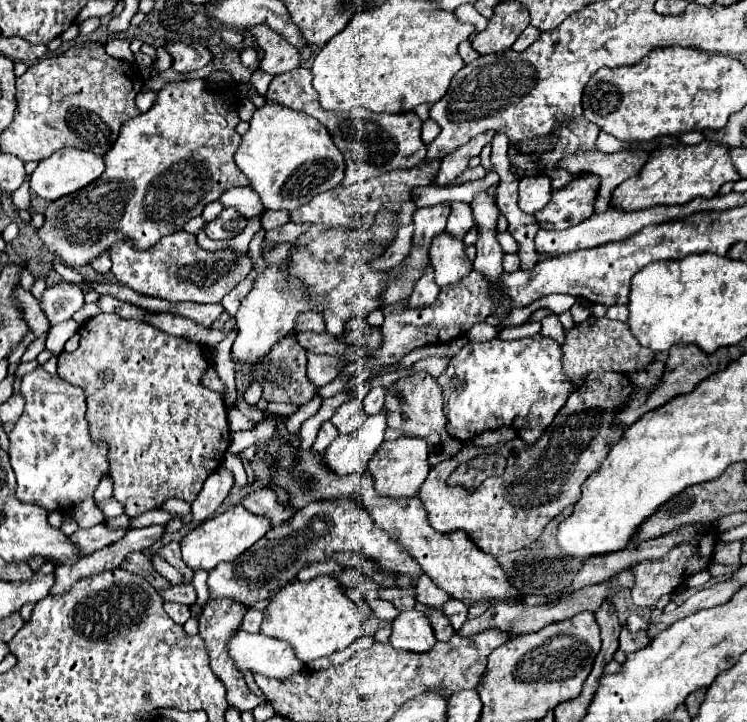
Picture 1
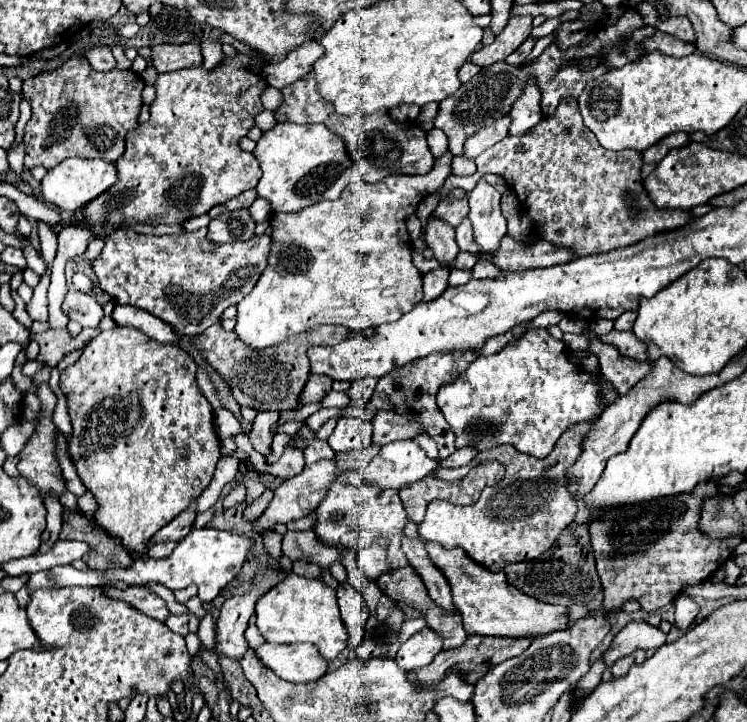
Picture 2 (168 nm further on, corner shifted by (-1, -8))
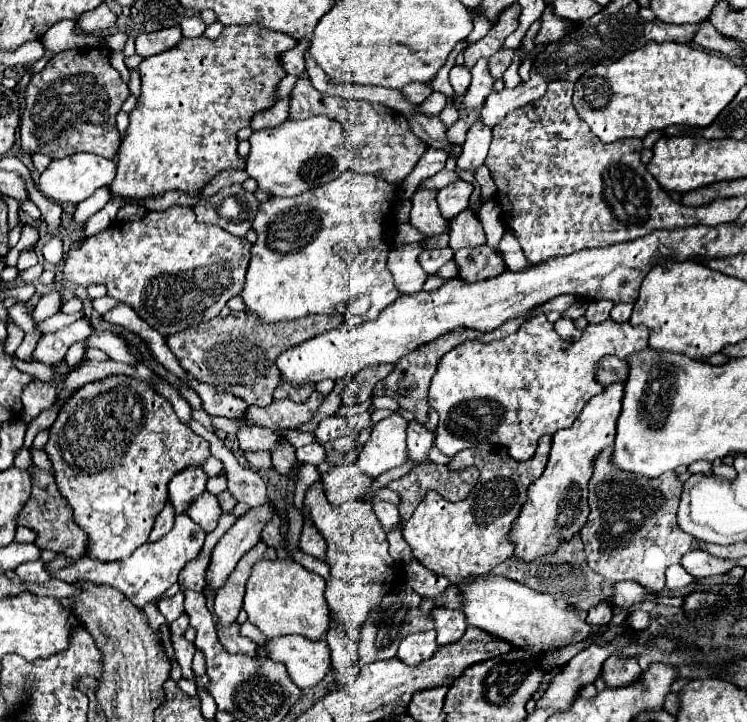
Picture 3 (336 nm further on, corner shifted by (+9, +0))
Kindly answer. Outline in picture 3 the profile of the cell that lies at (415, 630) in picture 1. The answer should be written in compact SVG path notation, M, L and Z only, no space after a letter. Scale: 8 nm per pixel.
M412 632L408 634L400 646L398 646L398 658L404 660L404 664L420 664L422 660L430 658L436 652L436 632Z

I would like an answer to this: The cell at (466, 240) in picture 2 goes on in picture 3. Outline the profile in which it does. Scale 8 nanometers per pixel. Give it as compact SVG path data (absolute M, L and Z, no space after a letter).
M464 210L450 220L450 248L454 252L460 248L476 248L484 242L486 236L482 224L470 210Z

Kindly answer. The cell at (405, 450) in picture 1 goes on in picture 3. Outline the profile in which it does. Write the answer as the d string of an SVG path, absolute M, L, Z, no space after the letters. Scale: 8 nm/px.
M400 414L374 424L368 442L362 446L356 466L372 478L378 478L390 468L396 468L408 460L406 448L406 420Z

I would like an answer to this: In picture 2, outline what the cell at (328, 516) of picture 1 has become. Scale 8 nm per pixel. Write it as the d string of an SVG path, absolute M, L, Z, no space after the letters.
M342 472L330 486L330 492L320 502L318 510L318 524L314 528L316 536L324 542L348 546L352 550L362 550L372 544L378 536L388 538L388 556L392 568L402 568L408 564L404 552L400 550L400 536L406 524L406 510L398 496L398 490L384 490L380 486L368 484L362 472Z

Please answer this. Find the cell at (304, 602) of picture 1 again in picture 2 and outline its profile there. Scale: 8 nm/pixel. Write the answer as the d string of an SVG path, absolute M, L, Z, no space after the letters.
M290 574L284 582L268 590L256 602L256 626L266 642L274 644L296 644L312 642L318 646L326 660L334 660L348 640L348 632L340 620L336 592L326 586L322 580L308 580L296 574Z

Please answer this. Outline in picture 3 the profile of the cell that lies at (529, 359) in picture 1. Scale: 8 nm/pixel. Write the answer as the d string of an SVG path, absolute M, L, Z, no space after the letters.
M544 314L528 320L508 338L482 344L478 340L464 342L444 354L438 362L438 370L432 378L428 404L440 414L434 444L446 456L454 456L458 450L476 448L478 444L502 444L508 448L514 460L528 460L536 452L536 442L544 434L556 434L568 428L582 412L584 404L600 394L604 388L596 382L596 364L602 356L614 355L627 360L632 354L648 346L648 328L632 326L630 322L604 320L600 324L588 324L578 342L566 342L546 320Z

